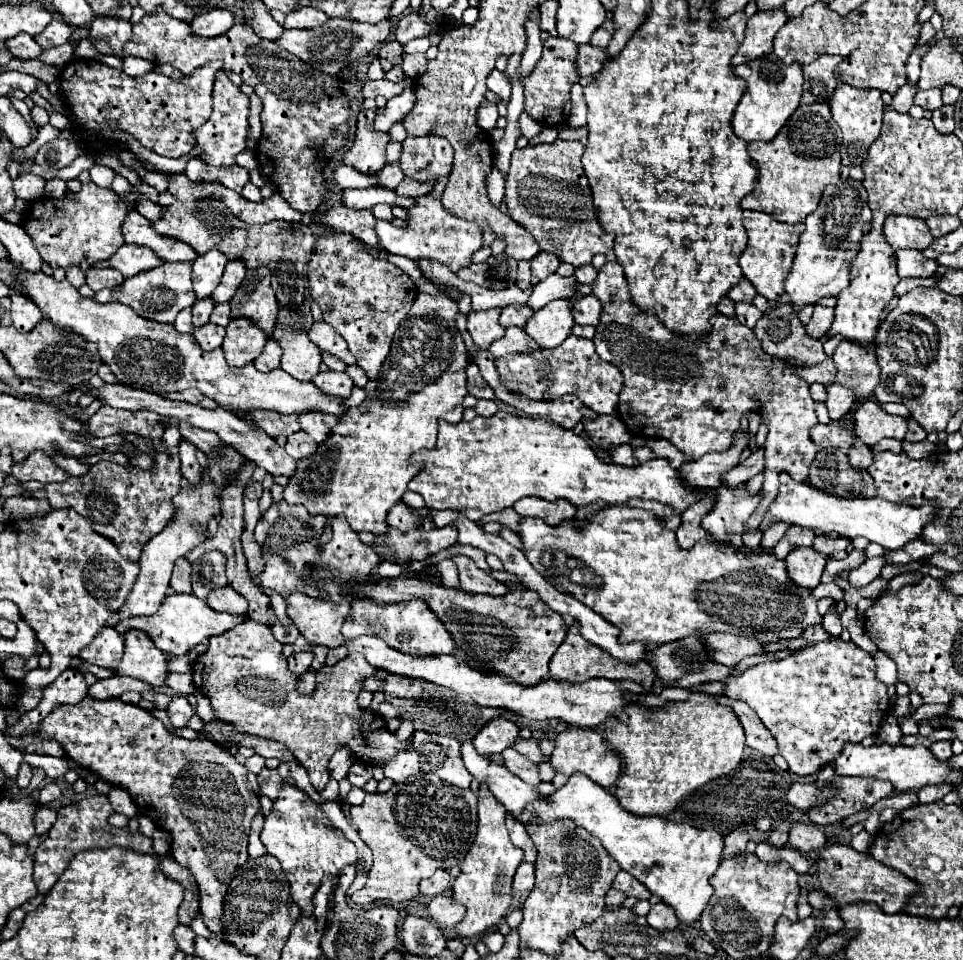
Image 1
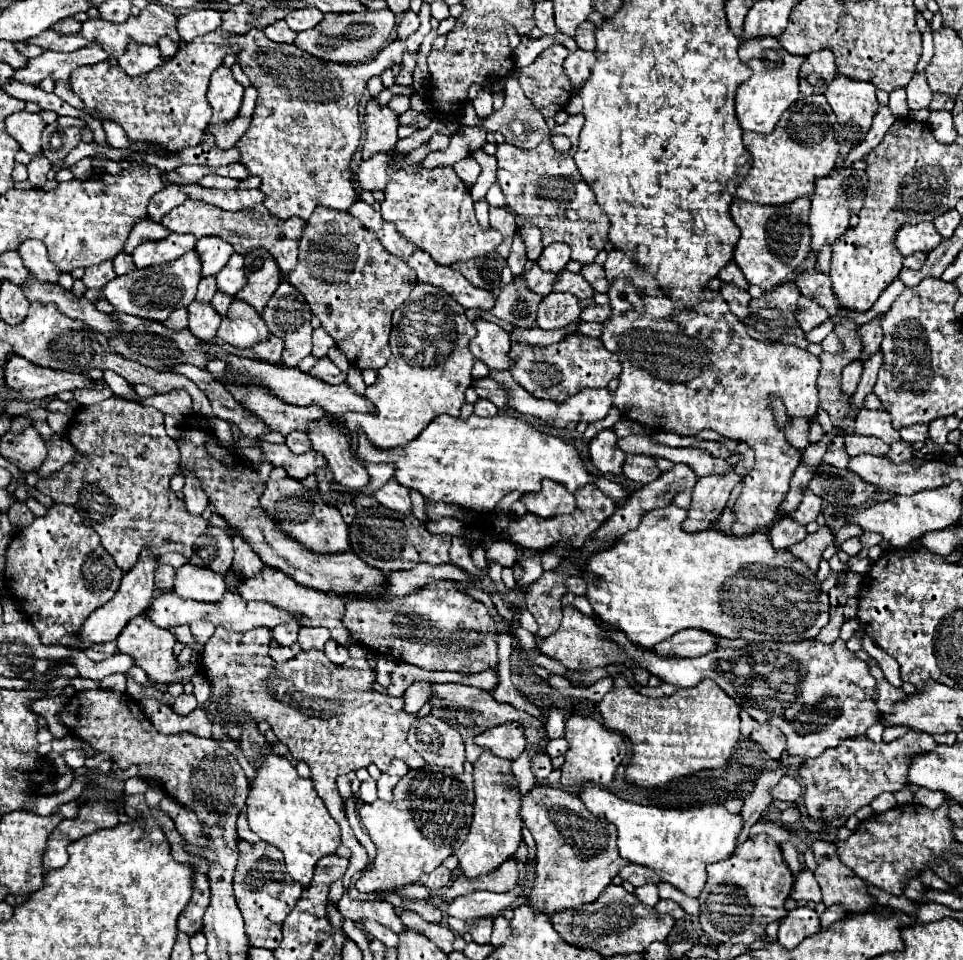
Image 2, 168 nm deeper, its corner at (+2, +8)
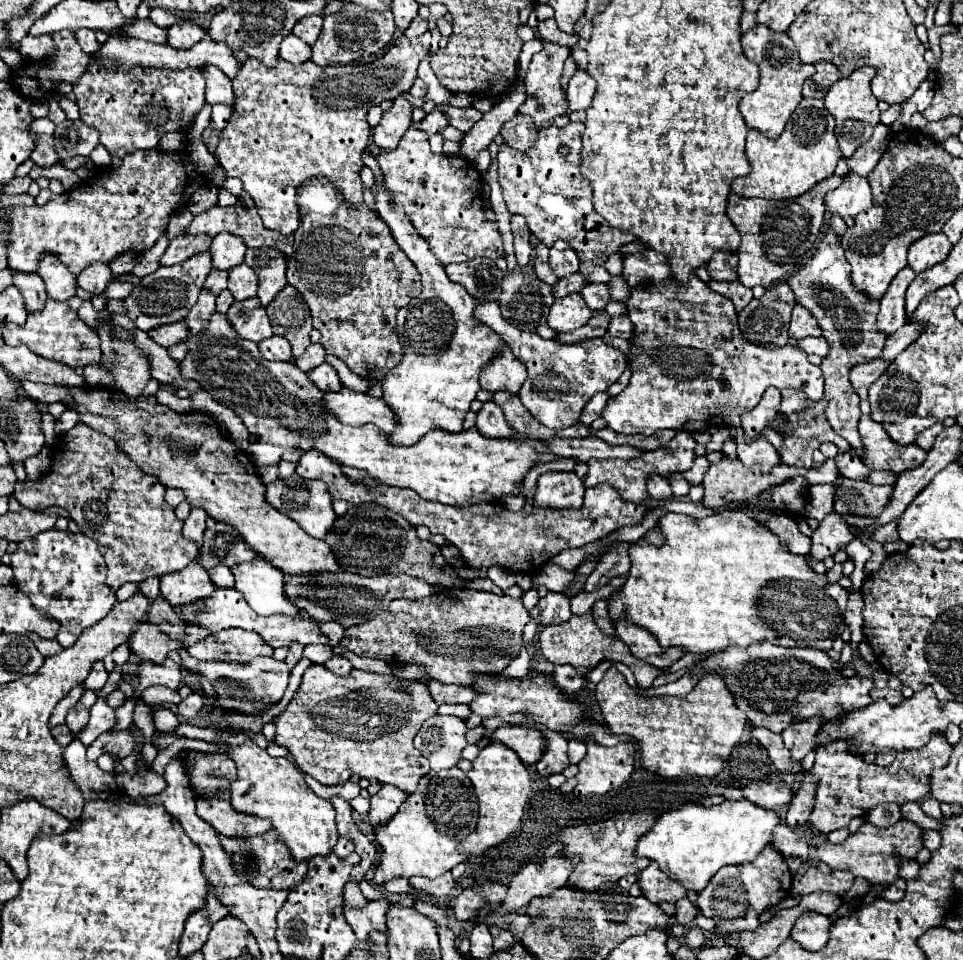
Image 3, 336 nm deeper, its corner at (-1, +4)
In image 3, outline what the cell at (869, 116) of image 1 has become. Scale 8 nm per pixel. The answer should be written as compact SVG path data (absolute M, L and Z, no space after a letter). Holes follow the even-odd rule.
M863 66L863 68L857 68L851 76L847 78L841 78L837 80L827 96L825 96L825 108L833 114L833 118L837 120L837 126L835 126L835 136L837 136L837 142L839 142L839 148L843 152L845 158L851 158L855 154L855 150L859 146L863 146L871 134L873 134L873 128L877 126L879 122L879 108L877 108L877 98L873 96L871 92L871 78L875 76L875 70L871 70L871 66Z

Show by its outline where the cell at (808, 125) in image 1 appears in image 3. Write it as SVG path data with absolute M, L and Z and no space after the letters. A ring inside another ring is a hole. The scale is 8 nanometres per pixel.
M805 98L799 104L777 140L769 140L759 130L749 130L747 158L753 170L751 174L735 178L731 182L733 192L745 198L759 196L765 200L791 200L805 194L817 182L835 172L835 166L841 158L841 150L837 146L833 130L835 118L829 114L829 110L825 110L823 100L817 98Z

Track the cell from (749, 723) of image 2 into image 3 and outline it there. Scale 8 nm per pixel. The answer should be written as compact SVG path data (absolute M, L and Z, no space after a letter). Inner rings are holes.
M751 726L749 732L751 732L751 736L753 736L757 742L761 742L761 744L767 748L769 758L771 758L771 762L775 764L777 770L787 770L787 772L799 772L799 770L801 770L799 764L793 764L793 762L791 762L791 754L789 754L789 750L785 748L785 744L783 744L783 740L781 740L779 734L773 734L771 730L757 728L757 726Z

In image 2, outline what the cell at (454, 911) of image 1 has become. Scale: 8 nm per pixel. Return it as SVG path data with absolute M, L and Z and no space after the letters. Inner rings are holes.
M518 882L512 890L496 894L496 892L474 892L468 896L456 898L448 904L448 916L460 920L476 920L476 918L496 918L502 910L514 906L516 898L524 894L524 884Z

